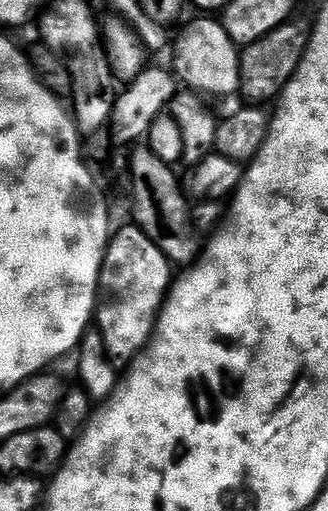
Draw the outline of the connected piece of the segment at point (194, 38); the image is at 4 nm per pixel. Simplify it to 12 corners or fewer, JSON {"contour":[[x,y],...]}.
{"contour":[[221,21],[188,23],[177,79],[208,98],[239,93],[237,45]]}

